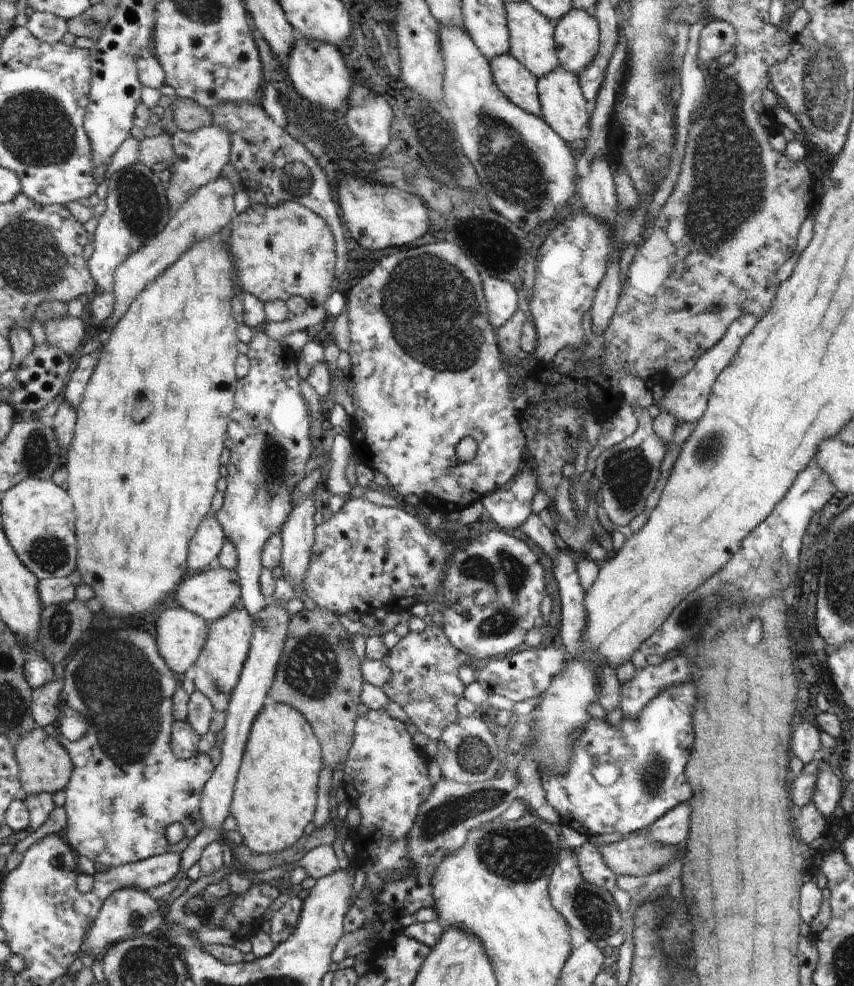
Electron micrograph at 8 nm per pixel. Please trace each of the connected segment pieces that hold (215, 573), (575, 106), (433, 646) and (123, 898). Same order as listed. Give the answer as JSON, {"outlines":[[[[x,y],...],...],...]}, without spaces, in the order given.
{"outlines":[[[[216,568],[189,575],[178,584],[174,592],[174,600],[179,608],[186,608],[192,614],[202,616],[206,622],[214,622],[222,616],[226,616],[234,604],[241,601],[241,589],[238,574],[234,569]]],[[[562,65],[537,78],[538,97],[546,124],[566,142],[580,142],[586,123],[590,122],[590,106],[584,98],[578,77]]],[[[430,624],[420,634],[409,632],[388,650],[383,662],[392,674],[381,689],[410,719],[413,731],[438,741],[442,732],[459,716],[456,703],[463,698],[465,686],[458,677],[458,668],[469,663],[469,660],[452,646],[441,628]]],[[[122,888],[110,894],[109,898],[104,900],[97,918],[93,922],[90,932],[85,935],[84,945],[77,955],[78,960],[82,960],[82,950],[92,954],[96,959],[101,958],[109,946],[122,940],[129,940],[134,937],[144,937],[147,935],[156,935],[164,922],[164,914],[158,906],[158,902],[153,900],[149,893],[142,892],[140,888]]]]}

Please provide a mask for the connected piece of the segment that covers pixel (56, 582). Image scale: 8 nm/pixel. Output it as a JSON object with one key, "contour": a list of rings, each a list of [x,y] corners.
{"contour":[[[76,570],[68,577],[38,580],[38,600],[42,608],[72,602],[76,586],[82,584],[82,576]]]}

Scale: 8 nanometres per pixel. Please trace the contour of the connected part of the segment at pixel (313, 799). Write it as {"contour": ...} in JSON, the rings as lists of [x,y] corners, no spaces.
{"contour":[[[269,701],[252,724],[231,801],[230,815],[243,838],[242,845],[252,854],[264,856],[296,846],[313,823],[322,768],[321,747],[310,724],[294,708]]]}

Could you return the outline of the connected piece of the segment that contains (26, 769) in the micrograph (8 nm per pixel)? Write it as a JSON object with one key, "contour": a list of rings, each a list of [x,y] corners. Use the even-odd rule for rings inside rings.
{"contour":[[[42,727],[22,734],[13,750],[19,768],[22,792],[26,796],[38,796],[38,794],[53,795],[60,790],[67,789],[73,770],[70,756],[54,737],[48,736],[44,732]]]}

